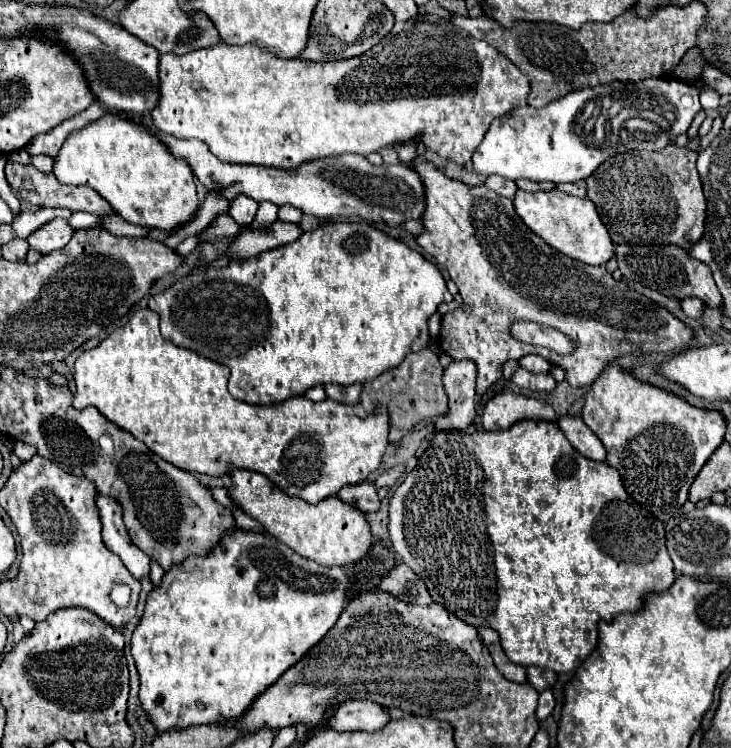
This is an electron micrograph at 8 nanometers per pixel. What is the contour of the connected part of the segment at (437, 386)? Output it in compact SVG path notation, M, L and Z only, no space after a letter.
M423 348L419 352L407 354L401 366L383 372L375 380L369 380L363 384L361 392L361 406L373 414L379 406L383 406L389 414L391 426L389 426L389 444L401 446L401 440L407 436L407 432L421 420L437 418L447 410L447 394L443 390L443 368L439 364L439 356Z

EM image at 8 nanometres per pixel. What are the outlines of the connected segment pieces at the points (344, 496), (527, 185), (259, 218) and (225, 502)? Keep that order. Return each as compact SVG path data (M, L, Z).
M361 482L361 484L351 484L351 486L343 486L337 496L345 502L351 504L355 508L359 508L361 512L375 512L379 508L379 496L377 496L377 488L373 482Z
M519 178L515 182L517 182L517 188L525 190L525 192L539 192L539 190L553 190L555 188L553 182L533 182L533 180L525 180L525 178Z
M271 202L259 203L258 211L250 227L254 229L269 227L278 219L278 209L279 207Z
M211 488L211 494L213 494L213 498L215 498L221 506L225 506L225 508L237 506L237 504L231 500L231 496L229 496L229 492L227 492L225 488Z

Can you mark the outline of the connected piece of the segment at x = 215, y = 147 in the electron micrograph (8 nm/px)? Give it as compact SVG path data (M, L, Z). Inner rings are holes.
M419 14L413 20L395 22L393 30L377 46L373 46L373 50L367 50L365 54L361 54L357 58L337 60L337 62L305 62L301 58L283 60L283 58L277 58L275 54L269 54L265 48L259 48L253 44L245 44L245 46L217 44L217 46L189 52L185 56L177 56L173 52L167 52L167 54L161 54L161 60L159 60L159 84L161 84L159 86L161 88L159 102L149 112L153 126L157 130L171 134L171 136L177 136L177 138L187 138L187 140L199 138L223 162L257 162L257 166L289 166L289 170L293 170L293 166L299 166L301 162L321 158L321 156L341 156L341 154L367 156L367 154L377 152L385 146L405 144L405 142L413 140L415 136L423 138L421 140L423 148L439 154L441 158L457 162L457 164L467 164L471 160L475 148L481 144L489 124L495 118L501 118L503 114L507 114L509 110L515 110L517 106L521 106L521 102L525 102L527 94L529 94L529 80L525 78L525 74L521 74L521 70L511 60L507 60L501 52L497 52L487 42L475 40L473 36L469 36L465 30L457 28L449 20L443 20L443 18L439 20L439 16L431 16L431 14L427 14L427 16Z

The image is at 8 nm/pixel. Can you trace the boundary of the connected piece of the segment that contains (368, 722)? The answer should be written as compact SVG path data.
M347 700L333 710L333 714L325 720L323 726L335 732L347 730L375 732L389 720L391 720L389 714L385 714L385 710L371 700Z

